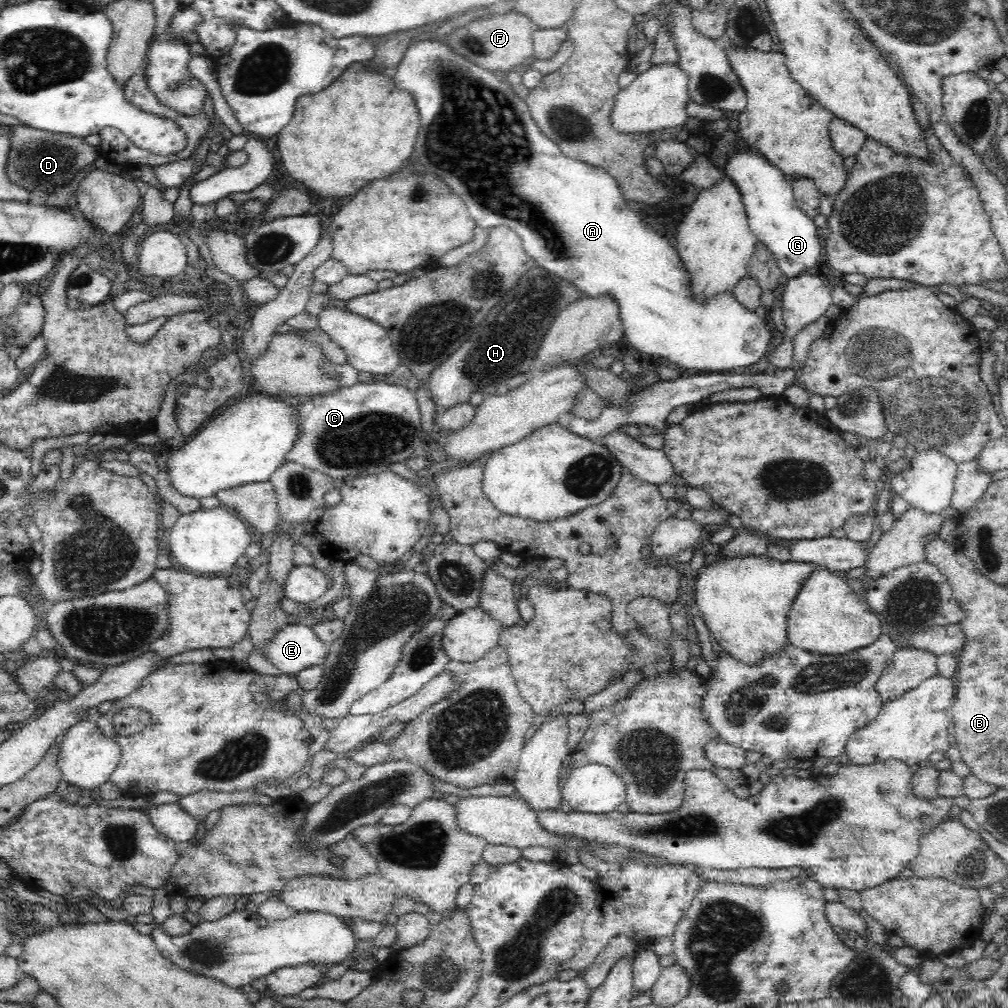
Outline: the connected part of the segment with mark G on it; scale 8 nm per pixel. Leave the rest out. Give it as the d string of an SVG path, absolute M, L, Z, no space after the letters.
M740 146L737 151L728 152L728 160L721 171L738 187L752 235L775 257L787 279L819 267L820 229L798 207L794 189L780 169L762 153L752 153Z

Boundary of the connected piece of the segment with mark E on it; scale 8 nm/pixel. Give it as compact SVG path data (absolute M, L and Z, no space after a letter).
M291 622L268 640L264 654L282 675L296 675L304 668L322 665L328 645L318 638L309 623Z

